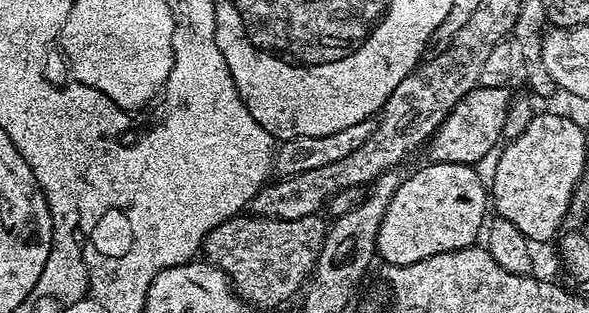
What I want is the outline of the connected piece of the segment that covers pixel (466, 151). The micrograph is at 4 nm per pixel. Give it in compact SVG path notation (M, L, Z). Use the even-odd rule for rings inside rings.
M476 85L470 93L462 96L427 143L426 149L432 153L431 161L466 164L467 166L480 164L480 161L491 152L492 145L501 141L502 126L506 121L509 99L508 86L486 88Z

